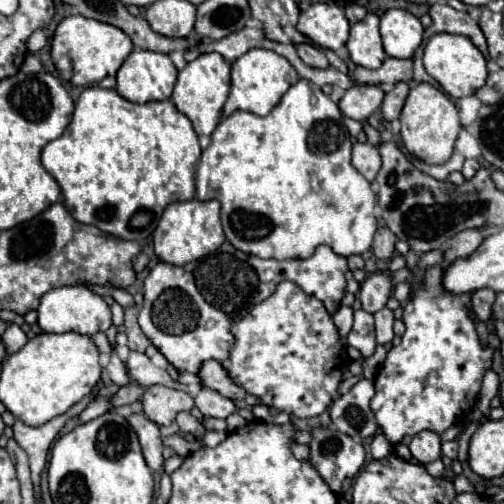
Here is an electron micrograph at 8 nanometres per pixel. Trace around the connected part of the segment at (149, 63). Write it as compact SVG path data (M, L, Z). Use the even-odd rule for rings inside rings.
M134 50L118 70L116 92L136 104L168 100L178 70L166 54Z

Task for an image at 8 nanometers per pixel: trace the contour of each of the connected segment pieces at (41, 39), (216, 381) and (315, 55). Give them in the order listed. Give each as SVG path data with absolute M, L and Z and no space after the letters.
M36 30L30 40L28 40L28 52L30 54L38 54L46 44L46 32L44 30Z
M216 360L202 362L202 366L198 370L198 378L200 378L200 384L202 386L206 386L210 390L216 390L224 398L244 400L244 396L246 396L246 392L228 378L224 366L220 362L216 362Z
M298 44L296 50L298 50L298 56L304 60L304 64L308 64L312 68L328 68L330 66L324 52L320 52L312 44Z

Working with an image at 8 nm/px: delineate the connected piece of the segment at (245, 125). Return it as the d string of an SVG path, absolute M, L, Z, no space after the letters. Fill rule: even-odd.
M300 80L298 84L288 88L288 92L282 96L282 100L274 106L274 110L268 116L256 116L250 112L234 112L232 116L224 118L216 126L216 130L212 134L212 144L206 148L206 152L202 152L202 158L196 166L195 198L200 201L216 199L220 202L224 234L232 246L236 246L238 250L242 250L246 254L256 254L260 258L280 258L280 260L310 258L314 254L316 246L322 246L322 244L330 246L338 256L344 256L344 258L352 256L352 254L364 254L372 246L372 238L376 232L376 216L374 216L376 198L372 194L370 182L352 166L350 152L352 152L352 142L350 142L348 128L342 126L342 112L338 108L338 104L334 104L322 90L312 90L306 80ZM316 124L318 124L318 142L308 142L308 136L316 128Z

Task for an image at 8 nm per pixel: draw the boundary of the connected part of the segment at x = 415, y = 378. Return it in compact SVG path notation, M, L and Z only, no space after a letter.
M480 230L456 234L444 252L444 262L426 270L422 288L404 306L402 320L406 332L402 342L388 352L382 372L374 382L376 396L372 398L372 412L392 446L404 436L416 436L422 430L442 434L460 422L476 404L482 376L492 364L492 350L480 344L476 326L464 308L470 304L470 294L448 294L442 288L442 272L456 258L470 256L482 240Z

